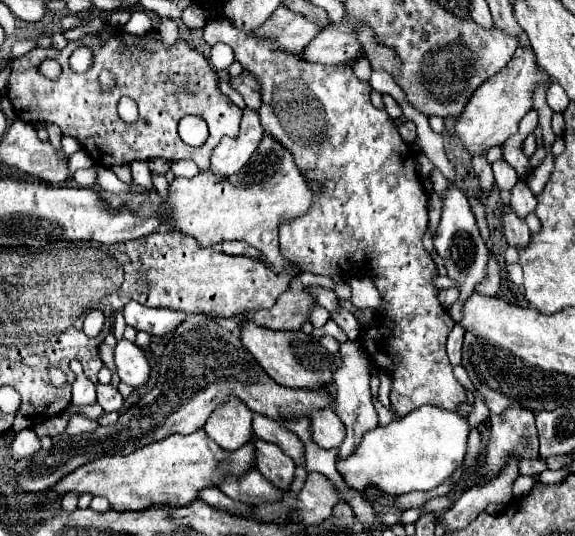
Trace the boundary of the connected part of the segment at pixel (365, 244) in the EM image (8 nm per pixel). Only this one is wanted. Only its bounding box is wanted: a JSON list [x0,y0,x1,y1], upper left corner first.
[203,16,467,416]

